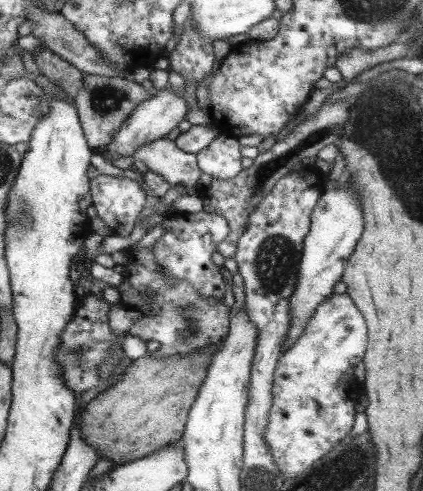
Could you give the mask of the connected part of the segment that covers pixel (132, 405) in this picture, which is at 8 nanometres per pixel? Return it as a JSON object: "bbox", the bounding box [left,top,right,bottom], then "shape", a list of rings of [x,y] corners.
{"bbox":[81,348,215,468],"shape":[[[215,348],[196,352],[189,357],[155,359],[150,355],[135,359],[125,375],[95,398],[83,404],[81,431],[84,439],[97,448],[101,459],[109,459],[112,468],[138,460],[178,442],[187,429],[188,411],[200,395],[200,387],[208,377]]]}

